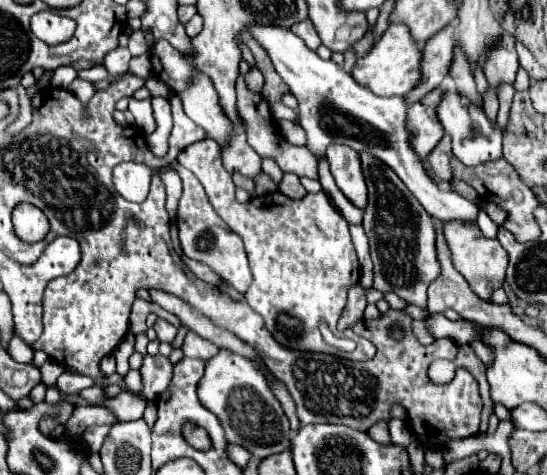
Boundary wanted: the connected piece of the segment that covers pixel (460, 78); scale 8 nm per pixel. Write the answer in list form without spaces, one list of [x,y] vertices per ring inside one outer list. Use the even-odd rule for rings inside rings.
[[[461,46],[455,48],[453,52],[453,62],[449,66],[449,76],[455,80],[457,92],[461,92],[463,96],[469,96],[469,100],[473,100],[475,104],[481,104],[481,94],[475,88],[475,80],[471,74],[471,64],[465,56],[465,52],[461,50]]]

